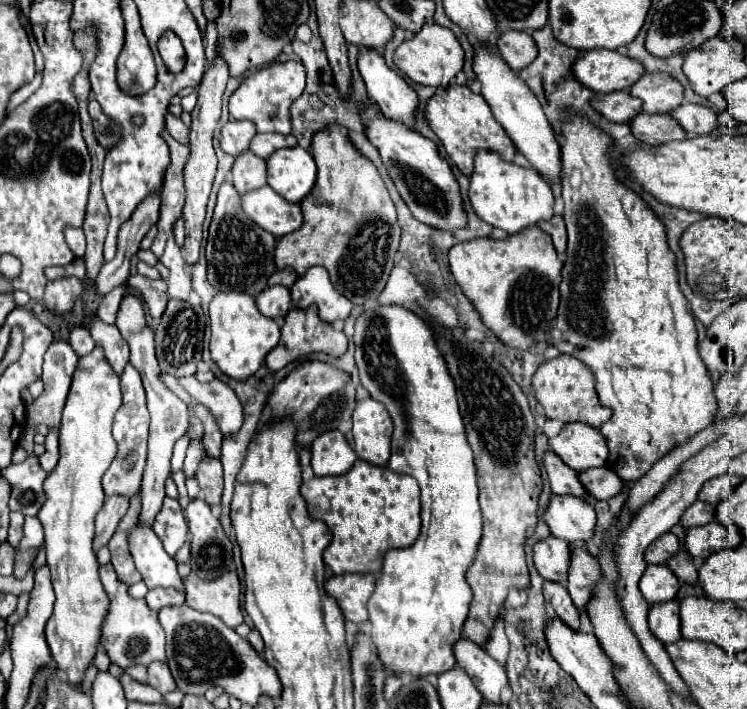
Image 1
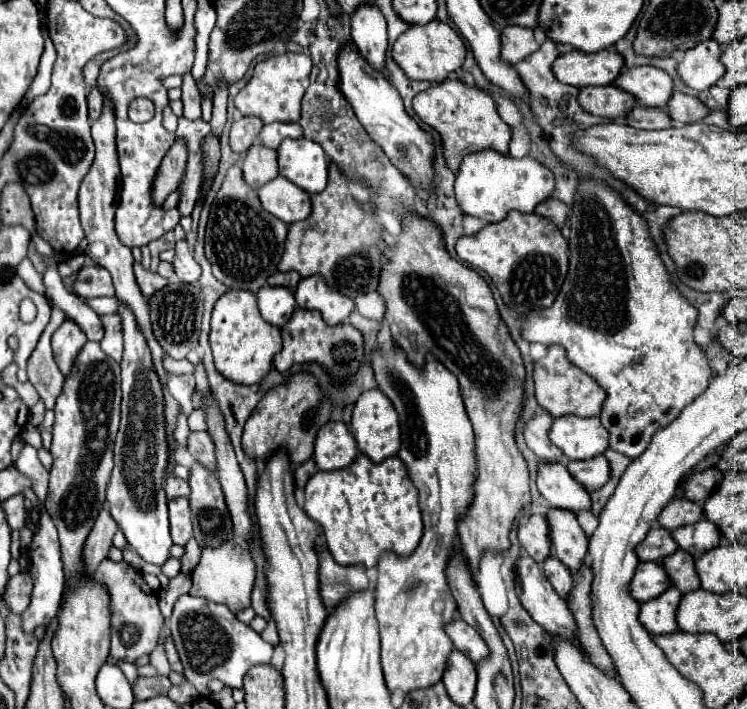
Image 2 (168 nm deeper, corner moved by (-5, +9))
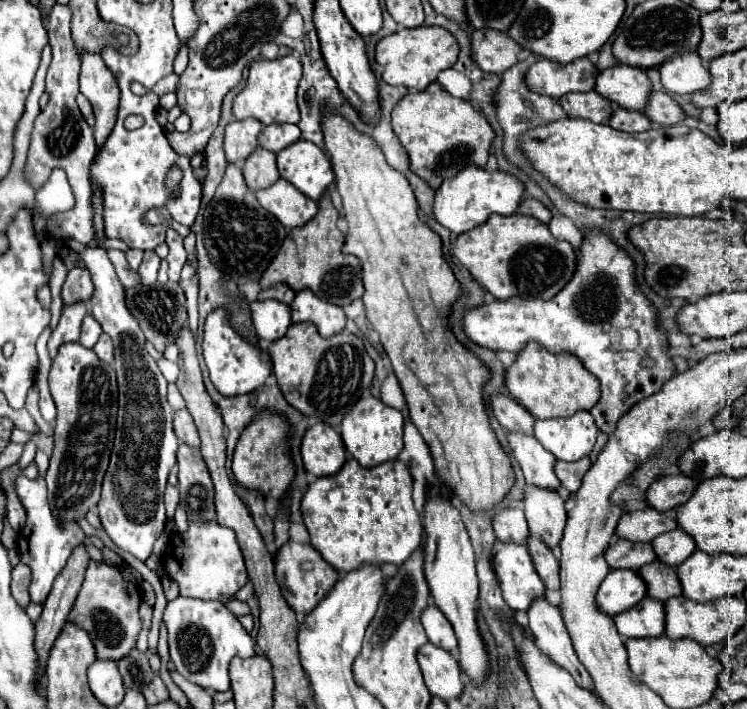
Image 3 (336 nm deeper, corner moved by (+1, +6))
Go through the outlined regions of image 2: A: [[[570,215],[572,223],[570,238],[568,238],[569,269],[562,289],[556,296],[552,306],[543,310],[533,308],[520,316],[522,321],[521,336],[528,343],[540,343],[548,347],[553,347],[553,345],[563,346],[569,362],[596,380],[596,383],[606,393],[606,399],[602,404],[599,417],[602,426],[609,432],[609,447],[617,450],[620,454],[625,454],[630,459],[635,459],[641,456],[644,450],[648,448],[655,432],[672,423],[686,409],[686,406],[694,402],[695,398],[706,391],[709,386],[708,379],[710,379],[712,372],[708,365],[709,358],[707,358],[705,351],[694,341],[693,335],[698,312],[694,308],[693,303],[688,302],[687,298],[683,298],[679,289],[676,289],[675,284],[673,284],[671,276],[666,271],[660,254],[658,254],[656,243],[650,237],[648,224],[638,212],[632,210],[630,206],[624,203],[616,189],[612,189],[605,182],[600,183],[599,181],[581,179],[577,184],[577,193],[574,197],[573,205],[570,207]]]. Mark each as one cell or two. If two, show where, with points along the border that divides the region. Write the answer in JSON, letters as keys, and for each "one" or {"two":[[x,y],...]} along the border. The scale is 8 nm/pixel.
{"A":"one"}

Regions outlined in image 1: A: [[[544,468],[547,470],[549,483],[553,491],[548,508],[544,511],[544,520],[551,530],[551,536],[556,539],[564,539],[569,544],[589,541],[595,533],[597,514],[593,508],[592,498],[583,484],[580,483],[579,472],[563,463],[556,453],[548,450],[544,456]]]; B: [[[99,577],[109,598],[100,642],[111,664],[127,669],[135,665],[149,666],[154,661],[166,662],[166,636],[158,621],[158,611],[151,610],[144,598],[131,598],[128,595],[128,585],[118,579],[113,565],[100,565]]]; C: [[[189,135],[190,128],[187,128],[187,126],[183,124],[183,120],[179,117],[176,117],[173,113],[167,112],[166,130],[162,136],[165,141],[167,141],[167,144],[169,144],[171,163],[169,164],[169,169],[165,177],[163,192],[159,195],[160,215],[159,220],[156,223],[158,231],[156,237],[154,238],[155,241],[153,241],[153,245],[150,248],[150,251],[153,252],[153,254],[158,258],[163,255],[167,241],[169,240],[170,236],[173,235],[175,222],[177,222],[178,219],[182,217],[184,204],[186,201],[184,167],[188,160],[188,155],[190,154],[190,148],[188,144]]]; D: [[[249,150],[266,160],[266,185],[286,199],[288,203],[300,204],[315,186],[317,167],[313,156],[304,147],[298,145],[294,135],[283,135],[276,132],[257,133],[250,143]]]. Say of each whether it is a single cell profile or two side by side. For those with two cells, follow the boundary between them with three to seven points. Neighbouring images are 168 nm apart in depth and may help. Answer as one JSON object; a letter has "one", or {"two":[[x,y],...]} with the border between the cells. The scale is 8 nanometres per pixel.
{"A":{"two":[[553,494],[573,494],[591,502]]},"B":"one","C":{"two":[[165,131],[180,142],[187,144]]},"D":{"two":[[297,145],[278,148],[266,160]]}}

